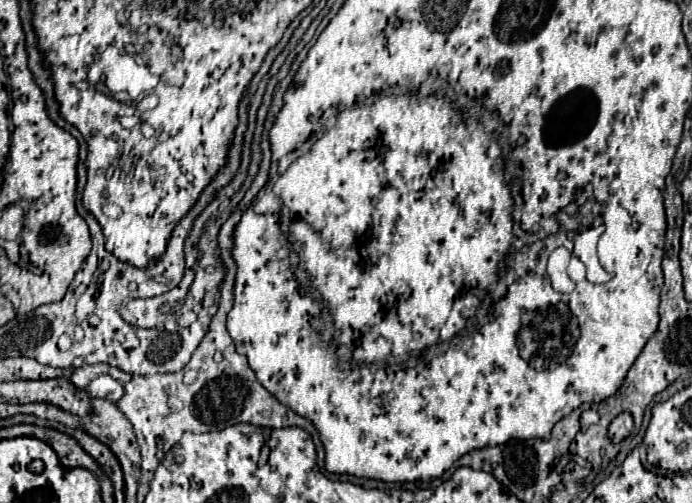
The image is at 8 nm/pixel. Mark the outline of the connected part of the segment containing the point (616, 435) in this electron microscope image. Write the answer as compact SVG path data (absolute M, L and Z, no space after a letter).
M621 413L621 415L617 415L617 417L611 421L611 425L609 425L609 439L611 439L613 443L619 443L619 441L623 441L631 431L633 431L633 417L631 417L629 413Z

